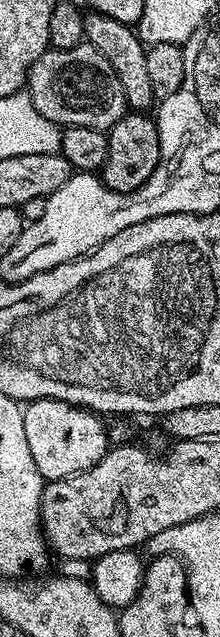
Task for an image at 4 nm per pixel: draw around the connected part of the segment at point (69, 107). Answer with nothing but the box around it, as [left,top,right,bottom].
[26,41,129,132]

